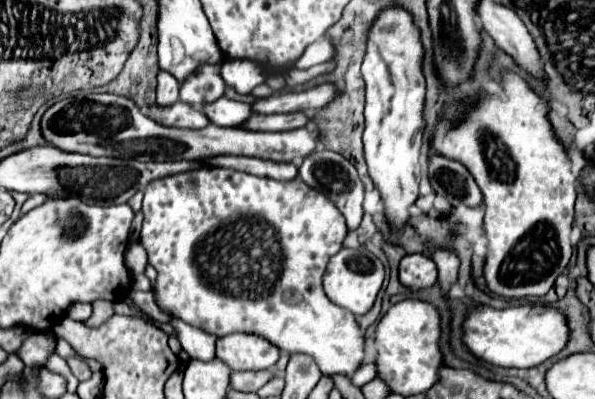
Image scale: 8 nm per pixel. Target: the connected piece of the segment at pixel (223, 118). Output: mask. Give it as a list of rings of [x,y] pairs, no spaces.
[[[226,97],[206,105],[204,113],[210,119],[210,123],[216,123],[216,125],[222,125],[222,127],[240,127],[252,115],[256,115],[254,107],[250,103],[232,101],[232,99],[226,99]]]

